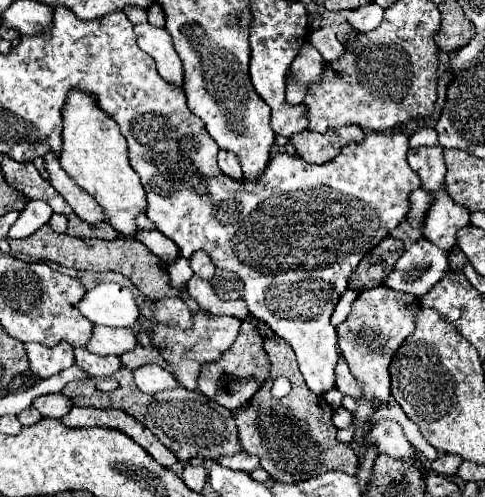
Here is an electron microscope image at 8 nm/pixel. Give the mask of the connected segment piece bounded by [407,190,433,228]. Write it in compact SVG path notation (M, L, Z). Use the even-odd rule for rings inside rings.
M415 190L415 192L411 194L411 208L409 208L407 220L409 220L415 228L421 228L419 222L423 220L423 216L425 216L425 212L427 212L431 200L433 200L433 198L431 198L425 190Z

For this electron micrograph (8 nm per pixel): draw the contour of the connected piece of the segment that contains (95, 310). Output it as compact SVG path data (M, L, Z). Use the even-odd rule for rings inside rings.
M115 282L97 284L95 288L87 290L79 304L79 310L93 324L103 326L133 328L139 320L139 308L131 290Z

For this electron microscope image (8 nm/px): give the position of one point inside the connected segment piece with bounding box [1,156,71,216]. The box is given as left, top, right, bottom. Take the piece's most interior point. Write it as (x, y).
(25, 177)

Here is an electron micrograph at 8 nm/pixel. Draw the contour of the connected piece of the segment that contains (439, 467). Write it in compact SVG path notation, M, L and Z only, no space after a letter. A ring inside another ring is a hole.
M441 454L435 462L433 462L433 470L437 470L439 474L447 476L447 478L453 478L455 476L455 468L463 462L461 456L453 456L453 454Z

